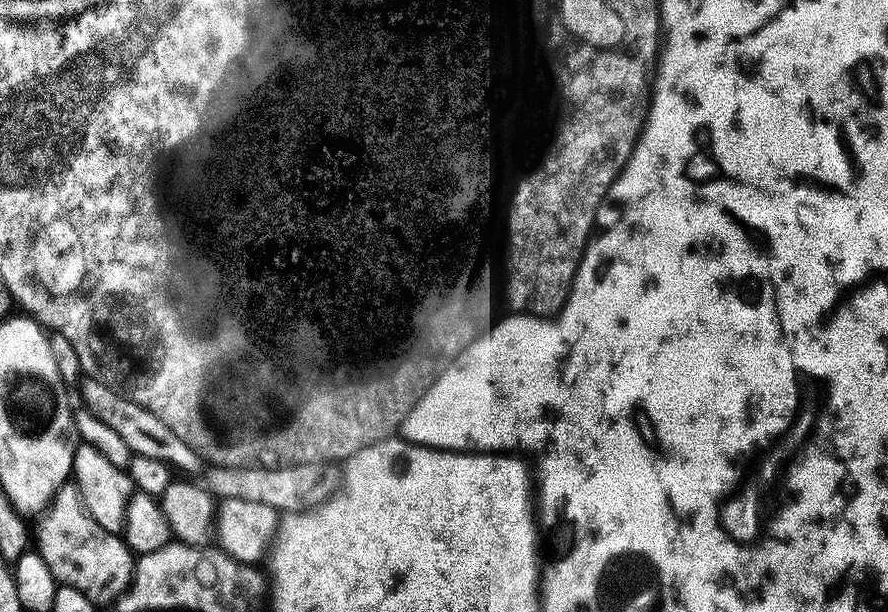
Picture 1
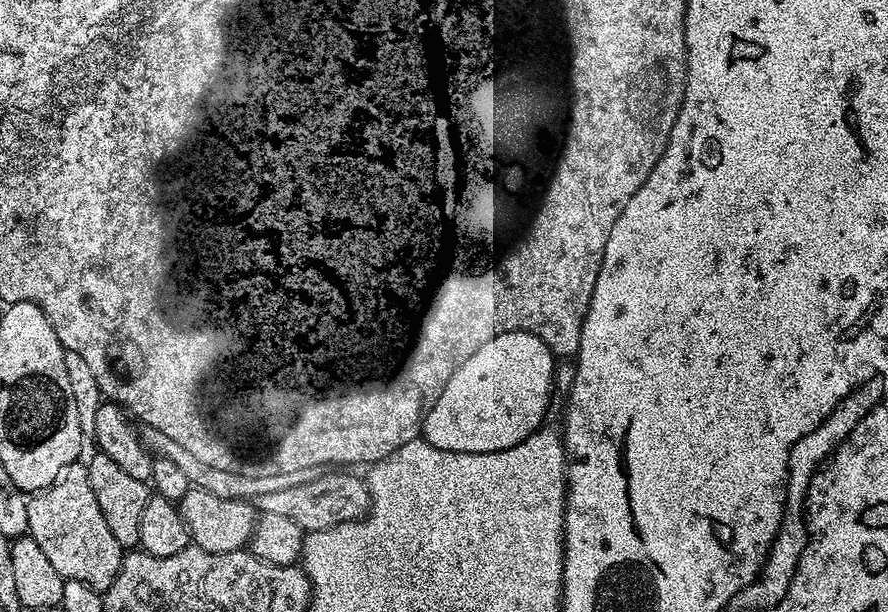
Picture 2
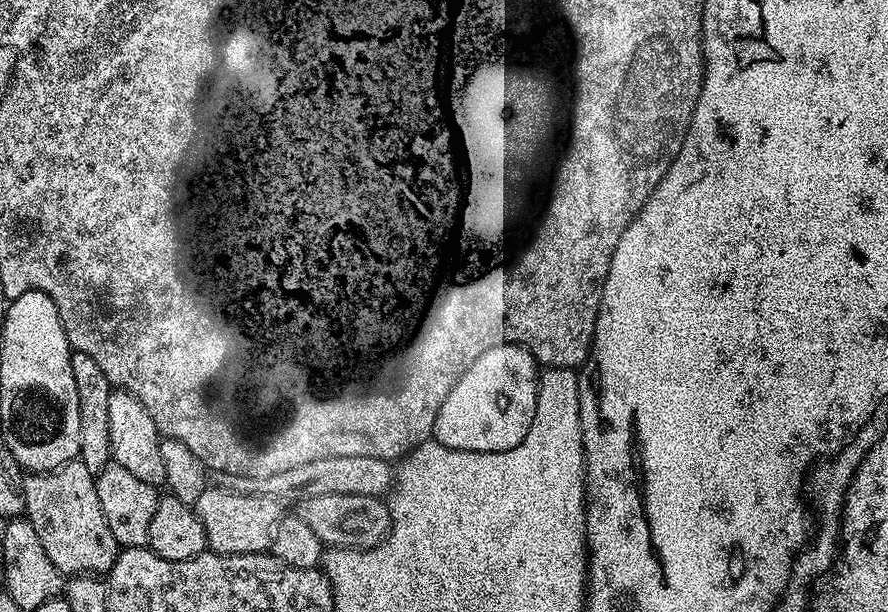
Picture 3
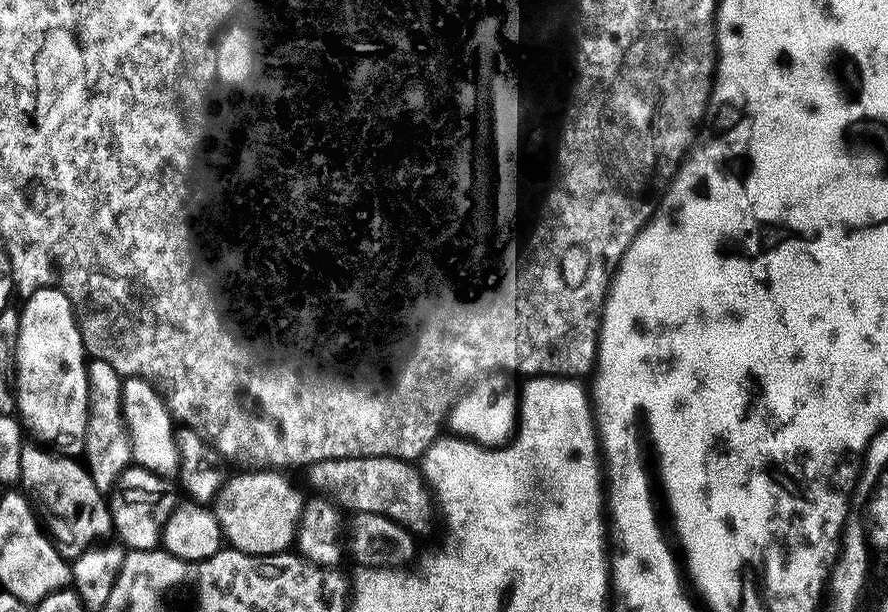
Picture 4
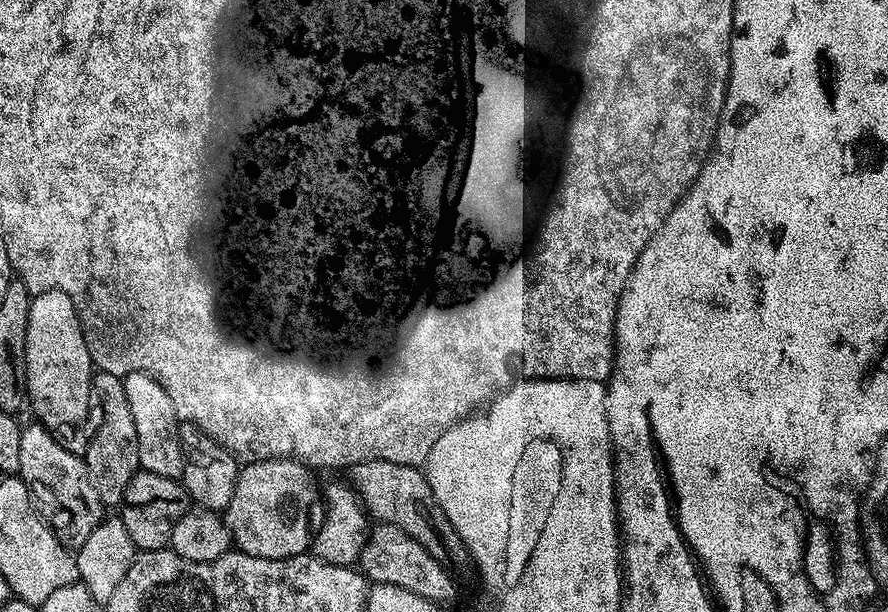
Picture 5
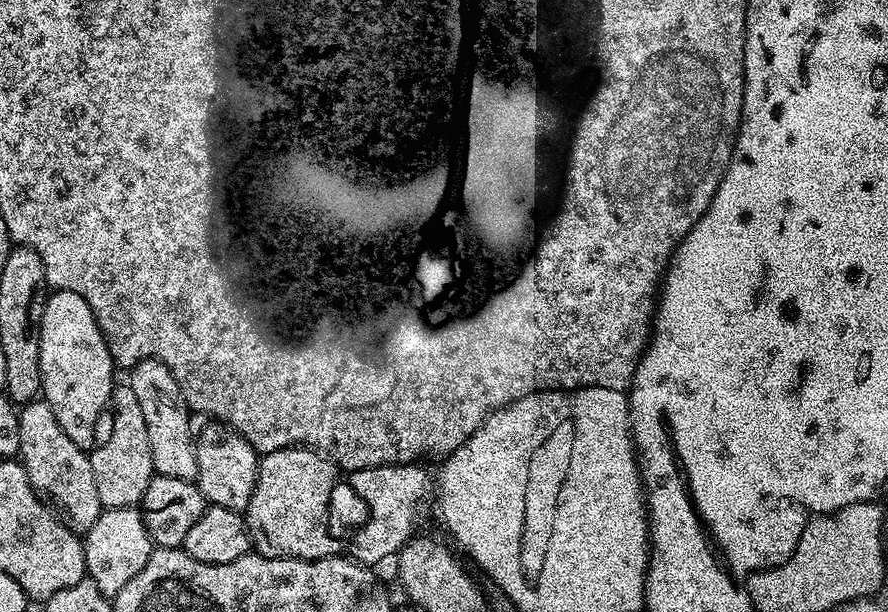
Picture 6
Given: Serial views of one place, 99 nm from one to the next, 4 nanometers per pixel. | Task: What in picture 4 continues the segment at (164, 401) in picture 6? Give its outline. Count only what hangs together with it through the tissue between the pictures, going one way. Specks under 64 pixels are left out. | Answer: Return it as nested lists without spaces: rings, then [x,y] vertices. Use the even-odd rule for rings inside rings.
[[[128,378],[122,383],[122,406],[124,407],[124,425],[128,428],[133,461],[139,467],[150,470],[156,476],[165,478],[179,477],[180,459],[178,458],[178,448],[176,446],[174,421],[172,415],[168,412],[168,407],[164,404],[164,397],[147,380]]]

